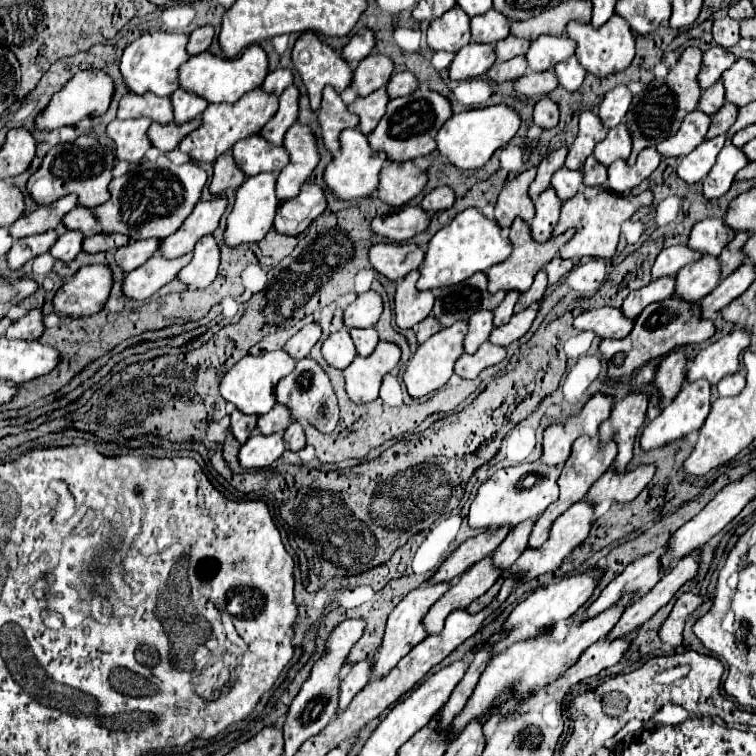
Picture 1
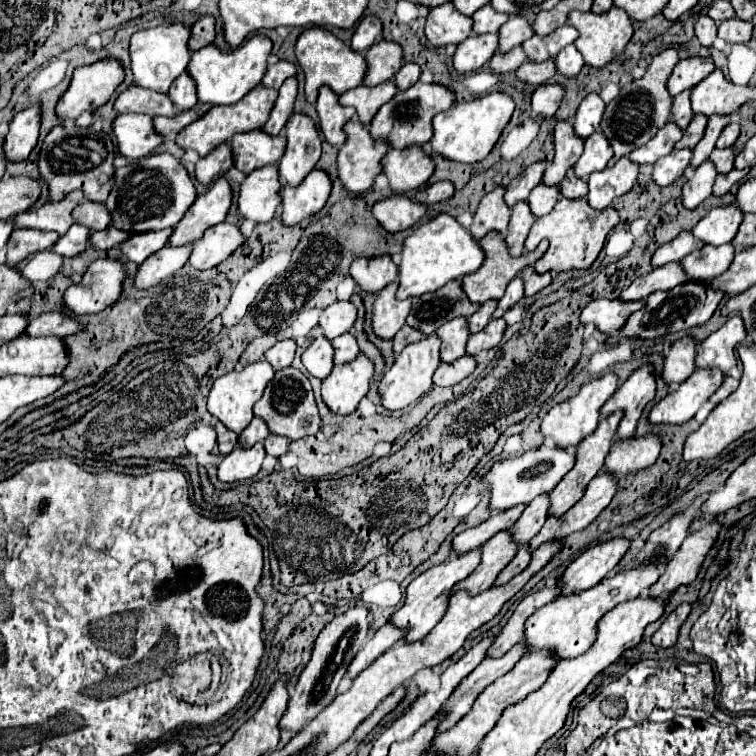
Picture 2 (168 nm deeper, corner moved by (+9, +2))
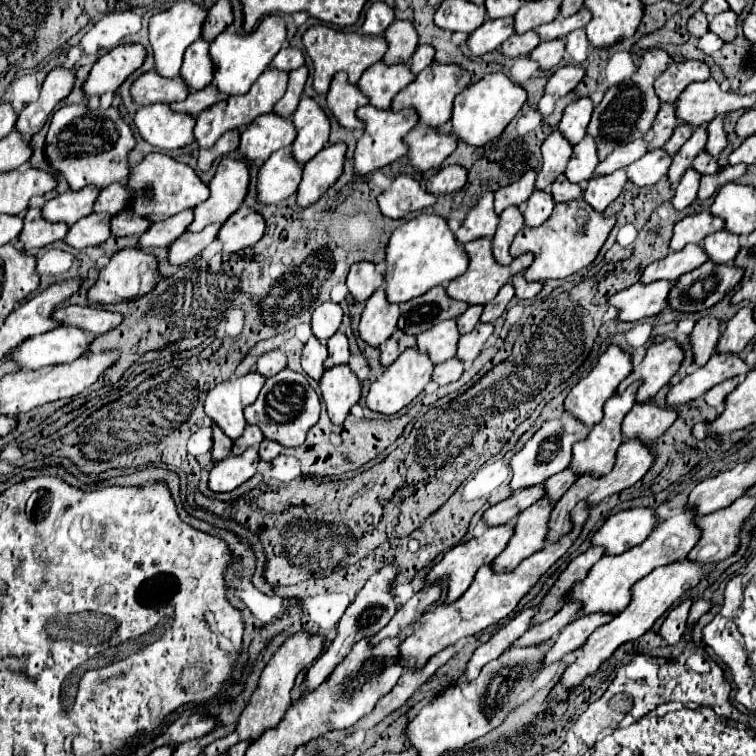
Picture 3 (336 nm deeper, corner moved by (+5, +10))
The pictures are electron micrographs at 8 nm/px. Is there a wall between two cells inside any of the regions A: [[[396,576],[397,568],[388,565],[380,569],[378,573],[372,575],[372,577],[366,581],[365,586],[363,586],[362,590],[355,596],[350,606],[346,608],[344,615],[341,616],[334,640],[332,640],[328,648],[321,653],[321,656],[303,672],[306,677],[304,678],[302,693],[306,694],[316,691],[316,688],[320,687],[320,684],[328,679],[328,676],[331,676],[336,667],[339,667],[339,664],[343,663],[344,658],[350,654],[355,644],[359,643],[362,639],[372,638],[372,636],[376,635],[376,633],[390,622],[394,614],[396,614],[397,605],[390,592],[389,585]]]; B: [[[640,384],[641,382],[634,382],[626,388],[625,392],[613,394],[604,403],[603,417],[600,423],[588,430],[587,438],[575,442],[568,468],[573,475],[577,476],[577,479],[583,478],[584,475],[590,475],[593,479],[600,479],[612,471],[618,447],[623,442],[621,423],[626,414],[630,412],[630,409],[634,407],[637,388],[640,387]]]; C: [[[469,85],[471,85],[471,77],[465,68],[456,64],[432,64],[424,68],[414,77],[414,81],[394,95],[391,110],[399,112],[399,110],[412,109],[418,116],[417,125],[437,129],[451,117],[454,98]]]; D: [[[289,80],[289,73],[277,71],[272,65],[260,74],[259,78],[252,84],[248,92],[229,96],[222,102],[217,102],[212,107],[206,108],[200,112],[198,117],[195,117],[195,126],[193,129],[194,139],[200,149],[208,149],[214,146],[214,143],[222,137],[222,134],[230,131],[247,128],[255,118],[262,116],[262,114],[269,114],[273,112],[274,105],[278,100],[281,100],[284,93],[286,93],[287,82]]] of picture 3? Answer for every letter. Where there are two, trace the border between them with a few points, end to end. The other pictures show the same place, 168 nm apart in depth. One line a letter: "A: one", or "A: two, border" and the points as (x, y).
A: one
B: one
C: one
D: one

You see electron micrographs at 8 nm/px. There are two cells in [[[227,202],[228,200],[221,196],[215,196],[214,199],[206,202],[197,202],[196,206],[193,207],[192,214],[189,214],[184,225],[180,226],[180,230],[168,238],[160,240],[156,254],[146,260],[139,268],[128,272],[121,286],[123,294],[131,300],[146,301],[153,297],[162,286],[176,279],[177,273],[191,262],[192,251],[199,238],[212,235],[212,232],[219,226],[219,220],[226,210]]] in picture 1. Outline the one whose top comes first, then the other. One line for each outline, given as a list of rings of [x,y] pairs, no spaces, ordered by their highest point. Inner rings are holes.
[[[215,196],[206,202],[197,202],[192,214],[189,214],[184,225],[180,226],[180,230],[160,240],[156,254],[166,259],[173,259],[192,253],[199,238],[212,235],[219,226],[227,202],[228,200],[221,196]]]
[[[192,253],[173,259],[166,259],[159,256],[159,254],[154,254],[139,268],[128,272],[124,278],[125,280],[123,280],[121,290],[131,300],[149,300],[162,286],[176,279],[177,273],[186,264],[189,264],[191,259]]]

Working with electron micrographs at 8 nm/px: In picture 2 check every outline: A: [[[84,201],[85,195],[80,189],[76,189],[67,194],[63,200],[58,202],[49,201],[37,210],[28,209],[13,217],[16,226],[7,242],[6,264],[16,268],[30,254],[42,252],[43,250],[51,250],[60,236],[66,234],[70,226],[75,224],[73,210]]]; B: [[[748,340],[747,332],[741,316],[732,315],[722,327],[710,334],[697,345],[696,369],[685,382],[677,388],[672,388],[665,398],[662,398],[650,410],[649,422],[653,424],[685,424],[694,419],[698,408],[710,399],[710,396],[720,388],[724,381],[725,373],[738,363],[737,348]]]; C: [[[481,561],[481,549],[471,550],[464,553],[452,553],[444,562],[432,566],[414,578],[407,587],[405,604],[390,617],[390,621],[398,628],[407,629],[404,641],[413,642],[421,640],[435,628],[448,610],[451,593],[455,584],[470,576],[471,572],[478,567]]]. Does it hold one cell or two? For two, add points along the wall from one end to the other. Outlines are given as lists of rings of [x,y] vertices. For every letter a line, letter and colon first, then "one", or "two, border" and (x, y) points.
A: two, border (15, 228), (34, 227), (36, 229), (52, 230), (59, 236)
B: two, border (696, 369), (718, 367), (724, 373)
C: one

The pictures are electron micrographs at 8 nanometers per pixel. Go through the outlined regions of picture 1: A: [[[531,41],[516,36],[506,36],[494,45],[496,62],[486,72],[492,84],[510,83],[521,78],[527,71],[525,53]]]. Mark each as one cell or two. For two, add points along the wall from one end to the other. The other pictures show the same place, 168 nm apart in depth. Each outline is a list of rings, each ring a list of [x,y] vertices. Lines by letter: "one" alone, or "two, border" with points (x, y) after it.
A: two, border (523, 55), (520, 54), (504, 61), (496, 61)

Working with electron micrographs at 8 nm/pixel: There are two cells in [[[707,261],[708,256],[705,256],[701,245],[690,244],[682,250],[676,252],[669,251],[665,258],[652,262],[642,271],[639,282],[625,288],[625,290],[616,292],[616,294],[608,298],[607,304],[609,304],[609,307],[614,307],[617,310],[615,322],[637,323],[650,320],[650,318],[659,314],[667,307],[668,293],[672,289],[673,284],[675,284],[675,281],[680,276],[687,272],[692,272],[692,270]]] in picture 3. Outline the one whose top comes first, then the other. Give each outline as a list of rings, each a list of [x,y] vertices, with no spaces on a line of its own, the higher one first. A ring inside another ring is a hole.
[[[690,244],[684,249],[671,252],[665,258],[652,262],[646,266],[640,276],[641,284],[651,284],[656,280],[670,280],[675,282],[680,276],[692,272],[698,266],[708,261],[701,245]]]
[[[656,280],[651,284],[636,282],[607,300],[609,307],[617,310],[616,323],[642,322],[659,314],[667,307],[667,297],[675,282]]]

